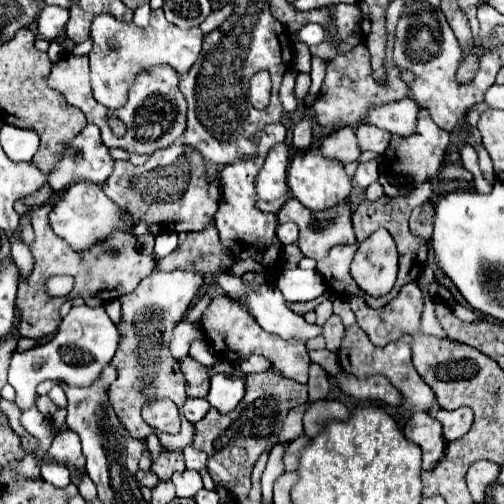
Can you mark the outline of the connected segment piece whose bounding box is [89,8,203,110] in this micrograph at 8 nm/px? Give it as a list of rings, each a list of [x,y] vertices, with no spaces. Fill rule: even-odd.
[[[159,8],[151,12],[151,22],[145,28],[139,28],[133,22],[129,24],[119,22],[109,14],[101,14],[91,24],[91,40],[93,50],[89,52],[89,64],[91,64],[93,94],[99,100],[99,104],[115,110],[127,102],[131,84],[145,70],[167,64],[175,72],[185,74],[201,54],[203,32],[199,28],[189,30],[177,28],[175,24],[167,22],[163,10]],[[109,42],[113,44],[113,48],[109,46]]]

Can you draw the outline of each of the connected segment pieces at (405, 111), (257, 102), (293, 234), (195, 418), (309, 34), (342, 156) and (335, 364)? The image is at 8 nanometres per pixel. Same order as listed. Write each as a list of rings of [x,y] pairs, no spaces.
[[[411,98],[389,102],[385,106],[373,106],[371,114],[363,120],[363,124],[375,124],[397,136],[411,136],[415,132],[419,106]]]
[[[257,72],[253,78],[251,78],[251,94],[249,94],[249,100],[255,108],[263,110],[263,106],[267,106],[269,102],[269,94],[271,94],[271,80],[269,80],[269,74],[267,72]]]
[[[293,222],[279,224],[279,226],[277,226],[277,238],[279,238],[279,242],[281,242],[283,246],[287,246],[287,244],[297,244],[297,240],[299,240],[299,230],[297,230],[297,226],[295,226]]]
[[[189,398],[187,402],[185,402],[185,406],[183,406],[183,414],[185,414],[185,418],[189,420],[189,422],[199,422],[207,412],[209,412],[209,408],[211,408],[211,404],[205,400],[205,398]]]
[[[307,24],[307,26],[301,28],[301,36],[297,34],[297,38],[301,42],[305,42],[307,46],[317,46],[327,38],[327,30],[323,26],[319,26],[319,24]]]
[[[343,126],[335,132],[331,132],[327,138],[321,142],[321,152],[325,158],[335,158],[343,164],[355,162],[361,156],[357,138],[355,138],[355,128]]]
[[[311,350],[309,356],[311,356],[311,360],[313,360],[315,364],[319,364],[329,376],[337,376],[337,374],[341,372],[337,354],[331,354],[329,350]]]

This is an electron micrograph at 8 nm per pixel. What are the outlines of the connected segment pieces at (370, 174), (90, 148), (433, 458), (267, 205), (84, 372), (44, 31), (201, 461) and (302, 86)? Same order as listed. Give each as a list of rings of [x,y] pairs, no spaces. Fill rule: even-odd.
[[[369,160],[369,162],[363,162],[363,164],[357,166],[355,182],[361,188],[367,188],[369,184],[377,182],[377,178],[379,178],[379,164],[377,164],[377,160]]]
[[[87,124],[85,130],[67,144],[57,168],[49,174],[49,184],[53,192],[63,190],[77,180],[103,184],[111,172],[113,158],[101,142],[101,132],[93,124]]]
[[[415,412],[407,420],[403,432],[409,442],[415,442],[421,448],[423,470],[433,470],[437,462],[443,458],[443,450],[445,450],[445,440],[439,422],[431,414]]]
[[[279,144],[269,152],[269,156],[257,176],[257,182],[255,182],[259,210],[277,214],[281,210],[281,206],[287,202],[287,198],[289,198],[287,162],[289,162],[287,144]]]
[[[85,304],[73,306],[69,314],[59,324],[57,334],[45,346],[33,348],[29,352],[13,352],[9,364],[9,384],[15,388],[15,404],[21,410],[35,406],[37,384],[45,378],[61,378],[69,386],[89,386],[93,384],[101,370],[111,362],[117,350],[117,328],[107,316],[105,308],[89,308]]]
[[[43,6],[39,18],[37,18],[37,32],[45,40],[55,40],[61,38],[65,24],[69,20],[69,10],[59,8],[59,6]]]
[[[187,446],[187,448],[183,450],[183,454],[185,454],[185,464],[187,464],[187,468],[189,468],[189,470],[197,470],[197,472],[201,474],[207,490],[215,490],[215,484],[213,484],[211,476],[207,474],[207,466],[205,466],[207,454],[205,454],[203,450],[193,448],[193,446]]]
[[[297,74],[297,80],[295,80],[295,96],[299,100],[303,100],[309,92],[309,86],[311,86],[311,78],[309,74]]]

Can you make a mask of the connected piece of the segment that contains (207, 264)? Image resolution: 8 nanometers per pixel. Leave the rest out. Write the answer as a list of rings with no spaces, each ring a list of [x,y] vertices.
[[[209,226],[201,232],[181,232],[179,246],[165,258],[161,258],[155,270],[171,272],[171,270],[185,270],[185,272],[199,272],[199,274],[213,274],[219,268],[231,268],[233,262],[227,258],[227,250],[219,242],[219,234],[215,226]]]

